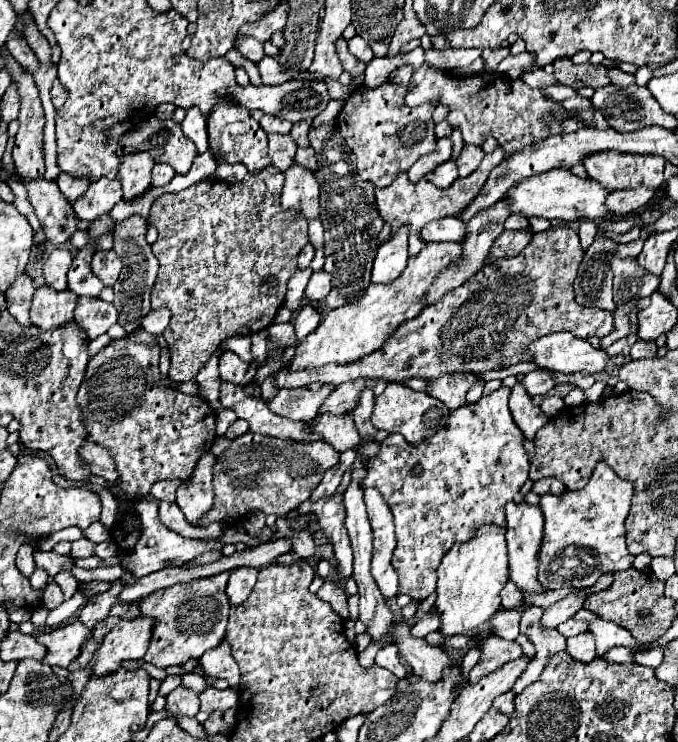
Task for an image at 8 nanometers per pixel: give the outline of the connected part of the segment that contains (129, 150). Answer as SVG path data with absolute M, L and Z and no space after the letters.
M150 116L132 132L124 134L118 154L126 156L142 150L150 152L154 162L170 164L178 174L186 174L196 158L196 148L184 136L180 124L176 120L160 120L156 116Z

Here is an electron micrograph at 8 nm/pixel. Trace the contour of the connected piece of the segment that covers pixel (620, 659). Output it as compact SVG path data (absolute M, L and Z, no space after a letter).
M612 648L608 654L598 656L598 658L604 658L606 662L614 662L614 664L634 664L632 650L628 648Z

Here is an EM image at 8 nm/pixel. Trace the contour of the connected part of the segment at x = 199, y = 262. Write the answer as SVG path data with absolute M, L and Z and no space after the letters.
M268 166L260 174L246 174L240 182L228 184L218 178L208 178L208 180L198 182L178 194L164 194L162 198L158 198L154 202L148 222L152 226L156 226L156 230L158 230L158 240L152 244L152 252L160 260L160 272L156 278L156 286L152 290L152 308L164 306L172 312L170 324L164 330L164 338L170 346L170 372L168 372L170 380L176 380L176 382L194 380L198 370L208 362L208 358L212 356L212 352L218 348L218 344L222 340L226 340L228 336L250 336L250 334L256 334L256 332L268 328L272 324L276 312L284 304L286 284L288 284L290 276L296 272L296 258L298 258L300 250L308 244L308 220L304 220L304 216L296 216L296 212L284 212L284 208L280 208L282 184L284 184L284 174L278 168Z

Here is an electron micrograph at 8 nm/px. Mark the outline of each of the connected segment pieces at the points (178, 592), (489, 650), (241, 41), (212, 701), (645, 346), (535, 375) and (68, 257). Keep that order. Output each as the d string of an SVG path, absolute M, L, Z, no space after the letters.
M228 572L198 578L186 584L176 584L170 588L162 588L144 596L140 600L140 616L148 616L154 620L152 638L144 662L154 664L158 668L182 666L190 658L200 658L206 650L220 644L228 624L230 604L226 598Z
M488 634L476 646L482 650L482 656L480 656L478 664L474 666L474 670L470 672L470 684L476 684L480 678L488 676L496 668L522 656L522 648L518 642L508 642L494 634Z
M238 36L234 48L248 60L258 62L260 58L264 58L264 42L252 38L252 36Z
M206 688L202 694L200 694L200 712L196 714L196 720L200 724L204 724L208 720L208 716L214 712L214 710L228 710L238 706L238 691L232 688L225 690L219 690L216 688Z
M638 340L638 342L630 348L630 358L632 358L632 360L654 358L654 356L656 356L656 342L642 342L642 340Z
M534 370L534 372L528 372L522 380L522 384L528 388L528 394L530 396L538 396L538 394L546 394L548 390L552 390L556 386L554 378L544 372L544 370Z
M58 248L54 250L46 260L44 260L44 278L46 278L46 284L52 286L54 290L66 290L68 284L66 284L66 274L68 274L68 268L72 266L72 254L70 250L66 248Z

